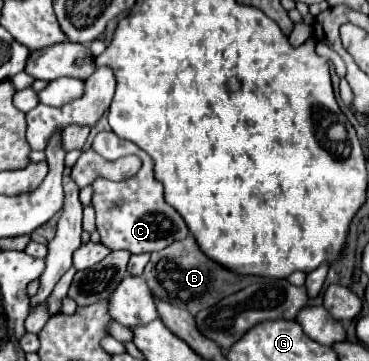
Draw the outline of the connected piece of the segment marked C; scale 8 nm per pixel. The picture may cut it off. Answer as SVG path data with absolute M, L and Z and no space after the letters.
M113 131L97 133L93 141L93 149L105 157L105 159L119 159L125 155L137 155L141 159L141 169L137 175L125 179L125 181L107 181L97 179L93 183L93 205L97 213L97 231L101 235L101 241L109 249L125 249L129 253L153 253L161 251L173 241L181 241L189 235L189 229L181 215L165 203L163 199L163 185L159 181L153 181L153 161L145 155L143 149L137 145L119 139Z

